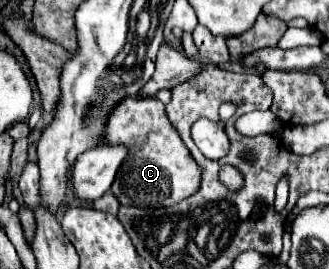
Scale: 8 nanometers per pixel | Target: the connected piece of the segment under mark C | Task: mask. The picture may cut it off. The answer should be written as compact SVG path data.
M129 97L121 99L105 121L103 143L119 143L129 149L125 163L121 165L113 195L121 205L133 207L169 207L191 197L201 183L201 171L191 159L185 143L179 139L175 127L165 119L165 105L157 97Z

